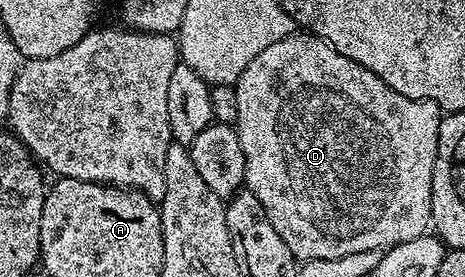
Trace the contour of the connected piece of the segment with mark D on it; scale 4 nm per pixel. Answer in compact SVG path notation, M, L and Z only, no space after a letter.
M292 33L281 41L263 49L249 63L245 73L233 84L237 93L237 121L235 132L241 141L241 153L245 153L245 187L261 201L273 229L281 233L281 241L289 245L296 260L332 259L345 257L349 253L365 253L366 251L382 252L398 243L413 241L417 237L428 234L431 227L431 186L433 185L433 169L437 161L437 137L439 136L439 120L441 108L428 99L405 97L405 93L397 93L377 73L365 69L357 61L337 53L333 45L310 33Z

